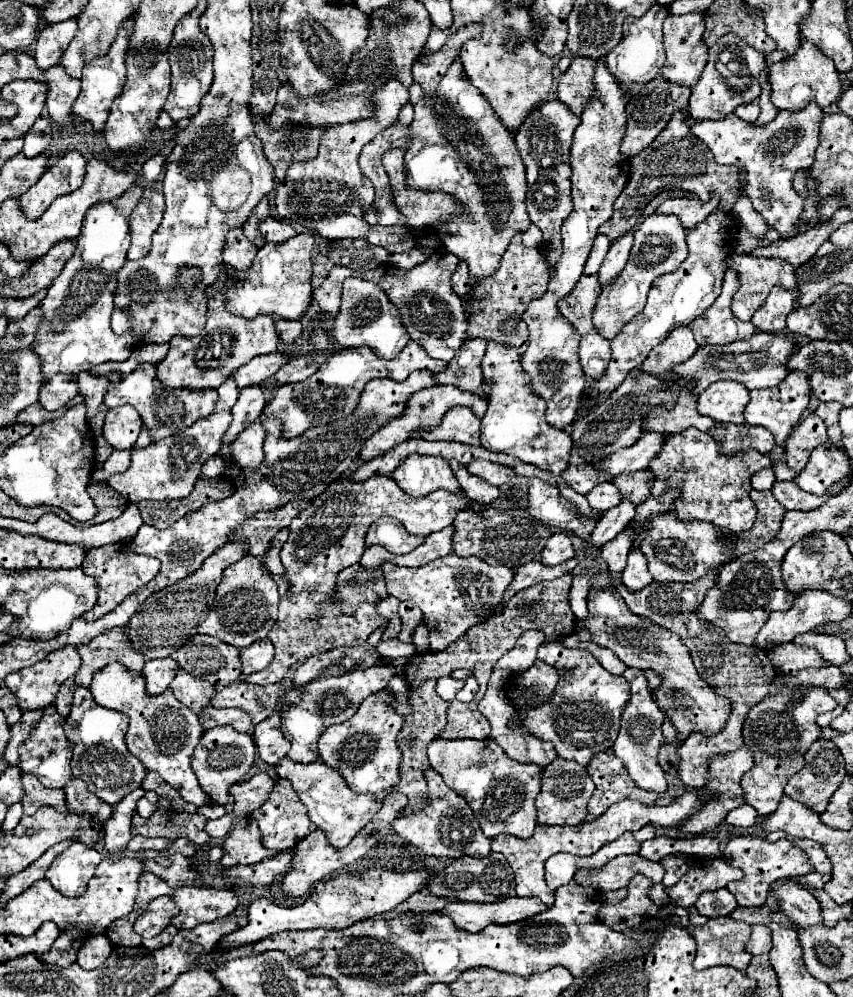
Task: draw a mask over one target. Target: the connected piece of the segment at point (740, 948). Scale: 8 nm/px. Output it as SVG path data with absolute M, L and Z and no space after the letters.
M730 916L712 918L704 926L696 926L692 930L692 936L698 942L694 968L704 970L710 966L732 966L744 972L752 960L752 956L744 952L750 928L750 924L732 920Z

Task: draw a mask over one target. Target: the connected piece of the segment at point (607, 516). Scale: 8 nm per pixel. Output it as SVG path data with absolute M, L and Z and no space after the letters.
M620 502L616 508L604 512L602 520L592 532L592 544L602 546L608 540L616 538L616 534L620 534L620 530L624 530L624 526L628 526L634 520L634 516L636 516L636 506L632 506L630 502Z

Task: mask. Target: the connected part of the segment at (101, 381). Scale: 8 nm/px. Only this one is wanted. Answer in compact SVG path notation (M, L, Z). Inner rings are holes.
M78 374L78 394L84 398L84 404L88 406L88 414L86 420L94 418L100 410L104 392L108 388L108 378L100 378L100 376L92 376L92 374Z

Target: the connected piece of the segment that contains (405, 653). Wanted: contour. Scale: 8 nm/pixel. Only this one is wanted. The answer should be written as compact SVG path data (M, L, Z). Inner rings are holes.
M388 640L388 642L380 642L378 646L376 646L376 650L380 652L380 656L384 656L384 658L412 658L414 654L416 654L416 648L414 648L414 644L404 644L404 642L400 642L400 640Z

